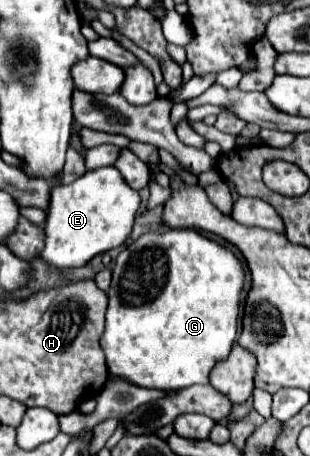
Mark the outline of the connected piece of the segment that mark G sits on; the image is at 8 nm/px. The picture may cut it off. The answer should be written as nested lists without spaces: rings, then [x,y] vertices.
[[[167,229],[159,235],[157,233],[141,235],[137,241],[133,241],[129,247],[125,247],[119,253],[115,269],[113,269],[113,281],[107,291],[109,307],[107,307],[107,315],[105,315],[105,331],[99,339],[99,343],[101,343],[101,349],[105,351],[109,373],[129,381],[131,385],[145,387],[145,389],[159,389],[159,391],[165,391],[165,387],[189,387],[195,383],[209,383],[209,371],[215,367],[215,363],[223,361],[229,355],[229,351],[235,343],[241,289],[243,289],[243,263],[241,263],[241,259],[237,259],[231,253],[231,249],[219,245],[217,241],[211,241],[193,229]]]

